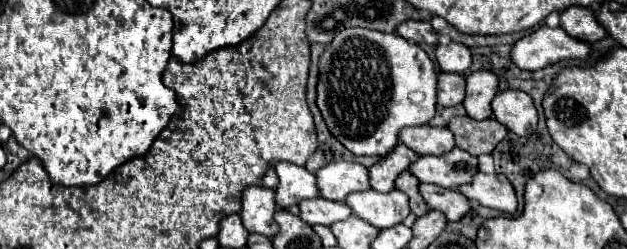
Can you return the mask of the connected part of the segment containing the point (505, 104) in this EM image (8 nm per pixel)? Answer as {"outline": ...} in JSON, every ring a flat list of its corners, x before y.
{"outline":[[505,90,499,92,491,110,495,120,505,124,505,128,517,136,529,136,537,128,537,110,529,94,521,90]]}

